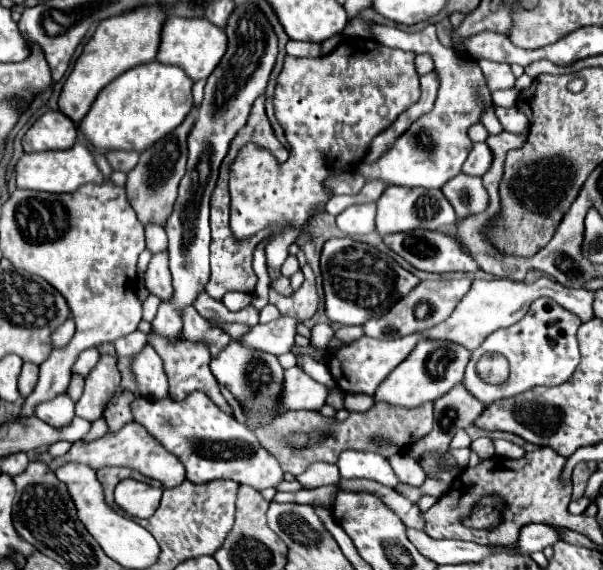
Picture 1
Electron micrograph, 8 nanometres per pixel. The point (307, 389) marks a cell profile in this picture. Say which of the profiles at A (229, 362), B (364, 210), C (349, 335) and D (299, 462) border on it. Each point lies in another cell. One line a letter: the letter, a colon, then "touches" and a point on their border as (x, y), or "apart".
A: touches (282, 389)
B: apart
C: apart
D: touches (298, 409)

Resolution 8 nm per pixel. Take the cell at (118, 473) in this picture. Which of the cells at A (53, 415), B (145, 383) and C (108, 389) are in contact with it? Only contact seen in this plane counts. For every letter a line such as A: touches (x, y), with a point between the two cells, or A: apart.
A: apart
B: apart
C: apart

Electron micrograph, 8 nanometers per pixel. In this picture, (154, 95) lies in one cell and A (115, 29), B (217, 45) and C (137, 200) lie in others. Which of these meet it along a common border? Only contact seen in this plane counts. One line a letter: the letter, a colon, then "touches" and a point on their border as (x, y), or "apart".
A: touches (110, 82)
B: touches (177, 66)
C: touches (169, 133)

